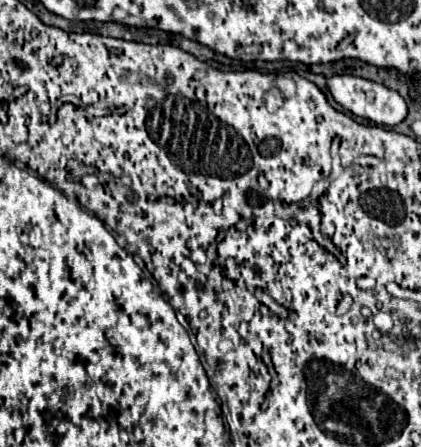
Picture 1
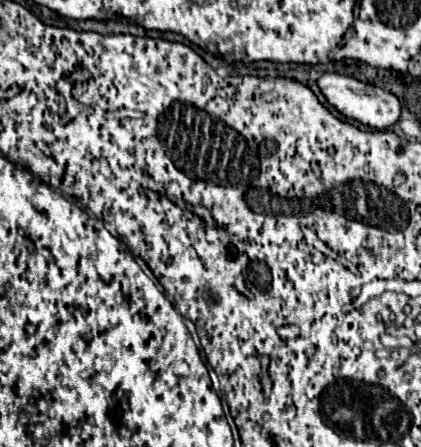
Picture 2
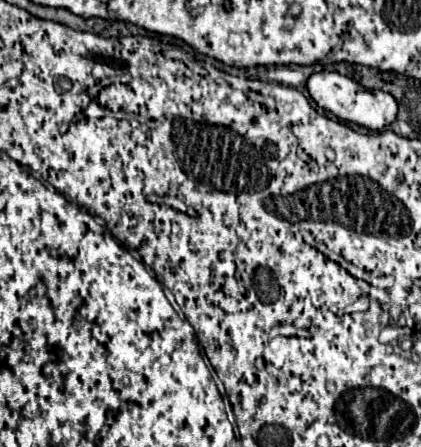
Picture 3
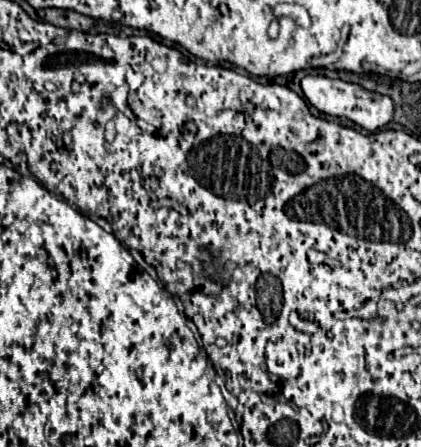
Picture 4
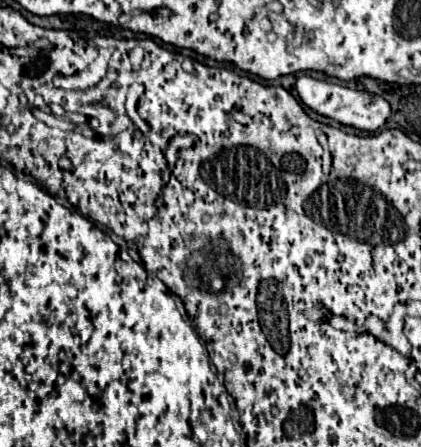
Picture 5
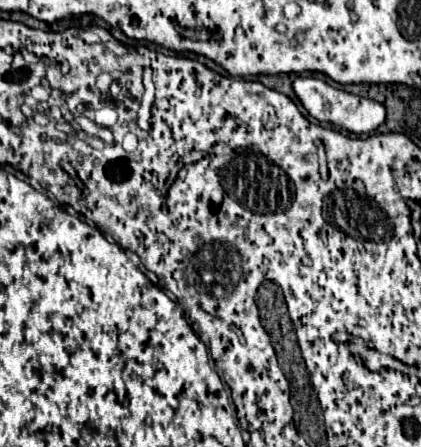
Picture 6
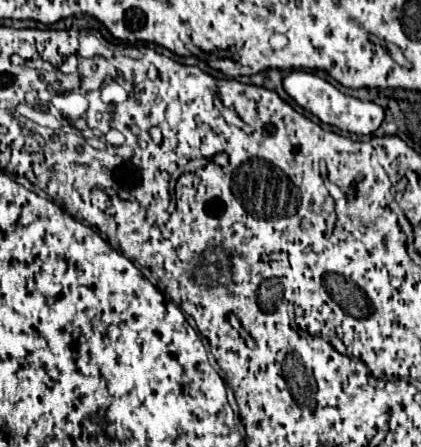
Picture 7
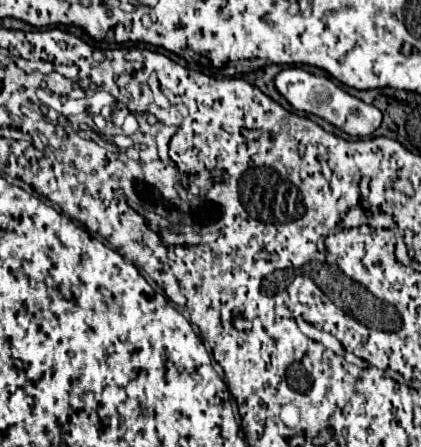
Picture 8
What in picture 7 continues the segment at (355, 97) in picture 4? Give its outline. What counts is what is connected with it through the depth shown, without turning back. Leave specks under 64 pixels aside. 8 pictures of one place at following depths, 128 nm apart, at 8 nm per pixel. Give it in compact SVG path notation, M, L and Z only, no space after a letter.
M294 70L294 72L290 72L290 74L282 80L282 86L284 86L286 94L288 94L298 106L302 106L304 110L308 110L310 114L314 114L314 116L320 118L322 122L340 128L342 132L350 132L350 134L356 134L356 136L370 136L370 134L382 124L382 120L384 120L384 110L382 110L378 104L374 104L374 102L364 102L364 100L352 98L352 96L346 96L346 94L342 94L338 88L334 88L330 82L318 78L316 74Z

